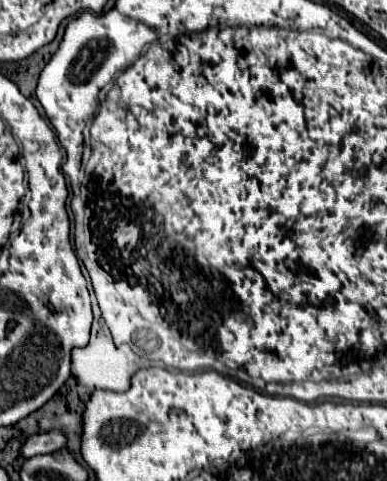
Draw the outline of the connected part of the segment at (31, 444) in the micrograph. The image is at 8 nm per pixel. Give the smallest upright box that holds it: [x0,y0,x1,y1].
[20,431,66,459]

